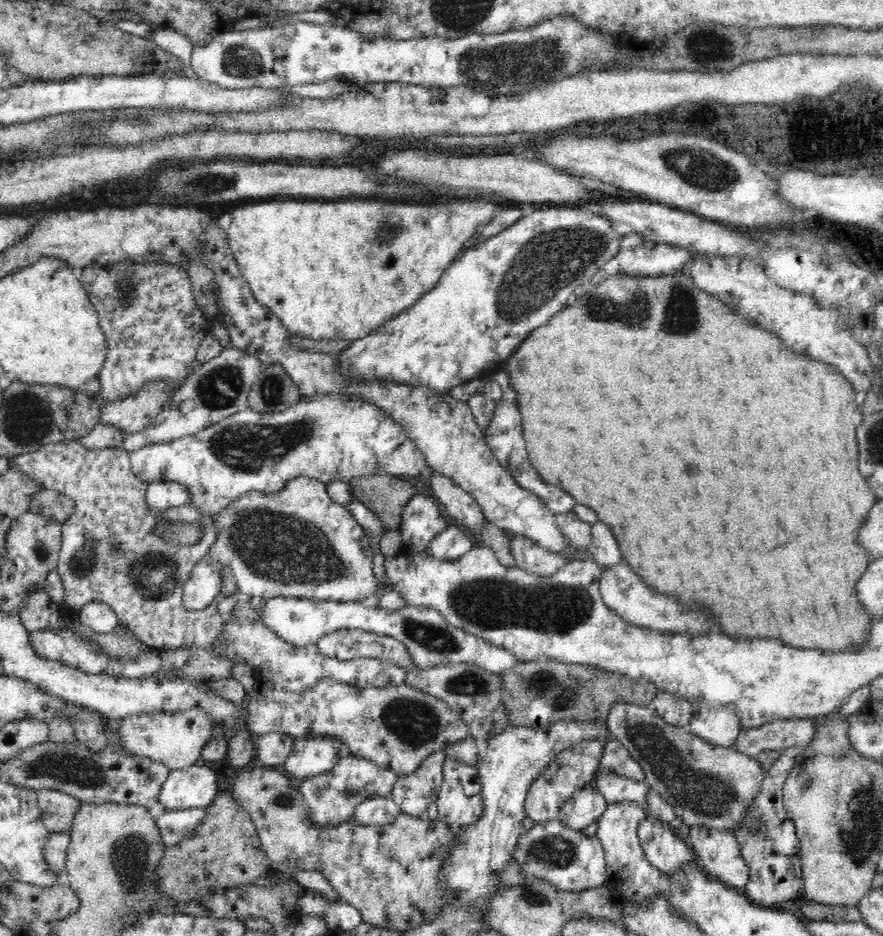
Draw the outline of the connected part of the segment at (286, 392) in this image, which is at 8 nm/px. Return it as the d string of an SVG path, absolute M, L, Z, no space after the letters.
M279 363L270 365L253 385L248 404L254 410L283 411L300 402L300 387Z

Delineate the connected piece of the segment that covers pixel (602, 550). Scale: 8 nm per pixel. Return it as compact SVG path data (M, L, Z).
M600 520L595 522L592 524L592 532L593 541L590 547L598 564L607 568L623 560L620 544L608 524L604 524Z

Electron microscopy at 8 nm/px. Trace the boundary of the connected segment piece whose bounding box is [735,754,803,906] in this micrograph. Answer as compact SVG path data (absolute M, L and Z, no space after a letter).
M781 755L768 772L768 782L764 782L764 796L760 796L760 806L752 810L747 828L735 834L742 847L742 856L750 867L750 882L745 886L749 898L758 906L769 906L787 902L795 898L803 887L801 867L802 844L794 824L783 806L783 786L798 762L797 756Z

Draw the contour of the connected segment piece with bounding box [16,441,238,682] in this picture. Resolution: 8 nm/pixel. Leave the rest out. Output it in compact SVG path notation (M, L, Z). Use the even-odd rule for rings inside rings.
M68 441L72 442L70 446L65 446L64 443L58 444L50 444L48 446L44 446L44 448L40 448L36 450L36 452L32 452L30 454L20 454L20 457L16 457L16 463L19 463L20 466L23 467L24 470L34 471L36 477L39 477L39 481L43 482L43 488L48 490L53 490L66 496L72 498L75 502L75 511L72 513L70 518L67 518L62 524L62 544L59 552L59 559L57 562L57 571L61 574L62 586L63 586L63 594L60 600L59 606L63 608L68 608L68 610L78 614L81 610L90 604L102 604L108 605L112 608L112 612L117 616L117 628L116 634L120 636L121 640L132 640L138 641L141 645L147 646L155 646L156 648L162 648L163 650L168 650L168 648L177 648L178 646L182 646L185 643L194 642L195 646L199 646L198 649L195 650L195 657L193 661L188 662L186 666L183 666L179 671L173 671L171 673L172 677L176 677L180 680L184 679L184 681L198 681L202 682L205 680L216 679L216 678L228 678L231 675L231 669L233 668L232 663L228 663L228 661L218 661L216 657L208 656L208 649L204 649L206 646L211 646L212 642L216 640L221 634L222 626L224 626L224 616L218 613L218 603L226 596L233 594L238 591L237 589L237 581L236 576L234 574L233 568L231 564L227 564L227 562L222 562L217 570L217 574L220 575L221 578L221 587L218 590L218 594L216 598L202 610L190 610L188 609L183 601L183 590L187 585L187 582L191 580L191 574L195 570L195 566L199 564L200 561L204 560L204 558L208 558L212 552L215 550L215 544L219 540L219 536L221 535L221 530L219 527L219 519L218 515L212 514L210 510L201 510L197 504L187 504L180 506L168 506L166 508L160 508L157 510L154 506L151 506L151 503L147 501L147 492L148 487L151 482L148 482L147 479L139 478L136 476L134 470L132 470L132 461L129 459L129 455L123 449L109 447L106 449L88 449L84 446L81 446L78 441ZM162 520L203 520L206 527L206 534L204 538L200 540L198 544L193 544L190 548L178 548L170 543L166 543L166 541L162 541L162 539L158 539L154 533L152 533L152 528L154 528L154 524L156 522L162 522Z

